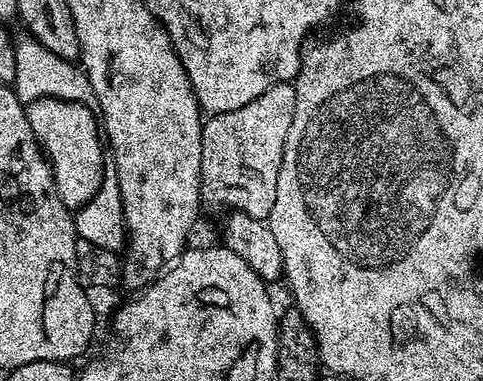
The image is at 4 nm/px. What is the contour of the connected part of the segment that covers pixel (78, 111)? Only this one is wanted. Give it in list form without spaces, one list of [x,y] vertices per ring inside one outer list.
[[[43,95],[26,107],[30,130],[34,130],[37,144],[52,165],[58,198],[62,198],[69,212],[74,214],[102,190],[102,182],[106,182],[108,176],[108,163],[112,160],[98,102]]]

